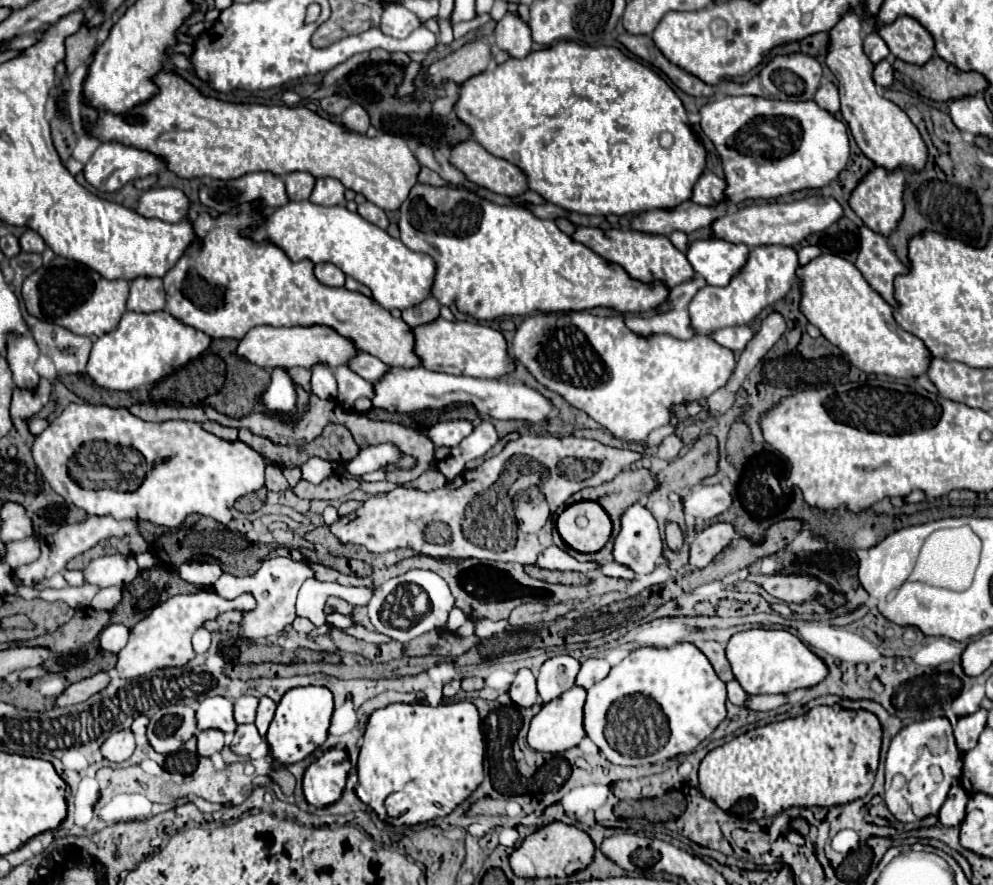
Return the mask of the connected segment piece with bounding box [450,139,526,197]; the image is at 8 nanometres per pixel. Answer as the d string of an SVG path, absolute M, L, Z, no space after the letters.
M466 139L450 149L450 163L478 187L506 197L526 191L524 173L506 159L490 155L482 145Z

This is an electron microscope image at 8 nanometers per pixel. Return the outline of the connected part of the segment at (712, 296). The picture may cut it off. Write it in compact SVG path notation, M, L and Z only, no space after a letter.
M762 245L750 249L748 261L726 287L706 285L694 295L694 299L690 301L690 319L694 331L698 331L700 335L710 335L712 331L722 327L750 323L760 315L760 311L786 297L786 293L796 283L796 267L798 255L792 247Z

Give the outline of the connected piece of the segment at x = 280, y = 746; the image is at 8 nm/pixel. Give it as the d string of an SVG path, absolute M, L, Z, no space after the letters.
M308 685L308 687L290 689L280 699L274 719L266 733L266 741L268 741L272 757L282 765L290 765L290 763L298 763L306 759L314 749L318 749L326 741L332 711L334 711L332 693L326 687Z

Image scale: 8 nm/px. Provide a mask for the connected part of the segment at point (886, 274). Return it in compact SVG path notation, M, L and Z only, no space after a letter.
M858 227L860 233L860 251L856 259L858 271L870 283L874 291L878 291L892 307L894 301L894 277L906 273L908 269L898 261L894 251L888 247L886 239L880 233L874 233L868 227Z

